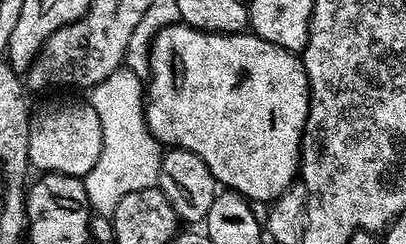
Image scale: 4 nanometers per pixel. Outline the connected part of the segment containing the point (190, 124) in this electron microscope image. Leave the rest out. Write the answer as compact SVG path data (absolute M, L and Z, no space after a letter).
M182 23L165 26L151 42L149 78L145 85L145 108L147 110L147 126L149 131L159 140L160 146L174 147L193 151L201 159L205 159L205 167L215 176L216 182L224 190L240 193L252 203L258 201L274 202L296 180L299 172L299 145L303 141L303 128L307 122L307 112L311 102L311 88L307 86L307 76L302 60L288 49L277 47L265 39L255 36L250 31L241 33L206 33Z

